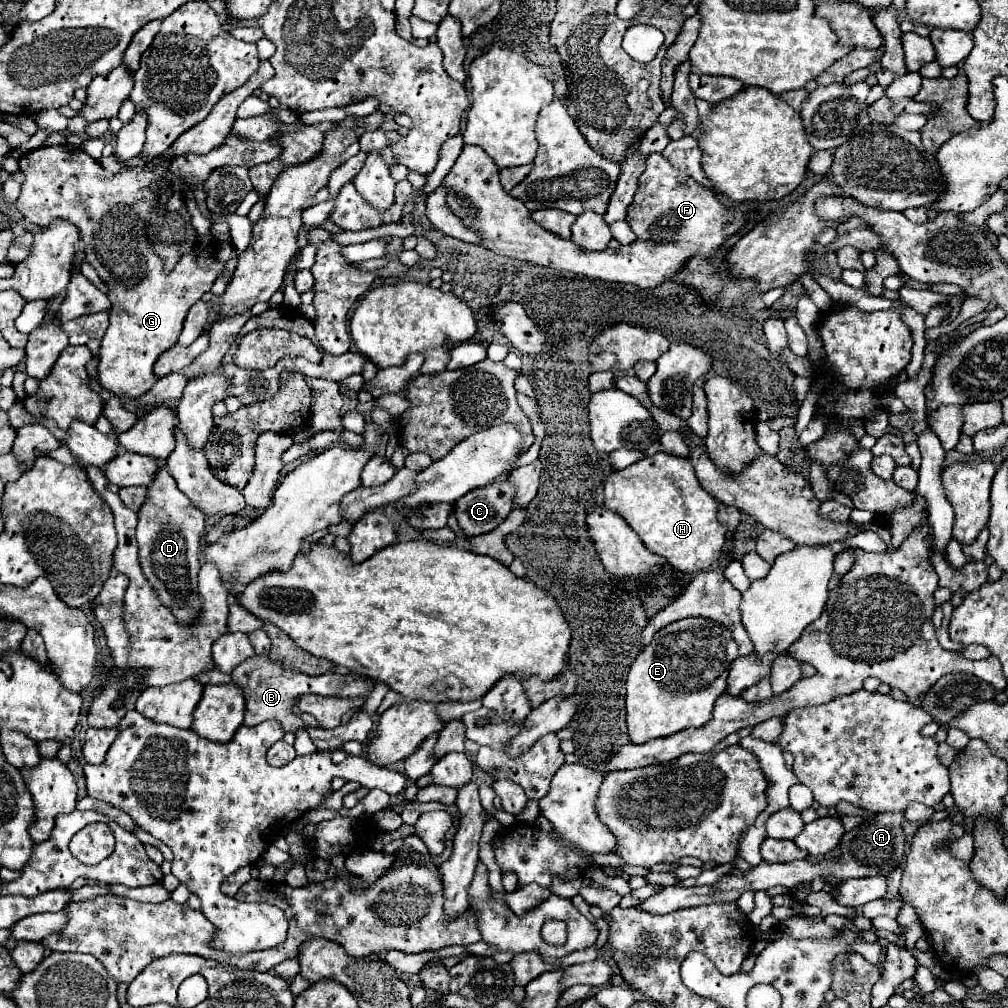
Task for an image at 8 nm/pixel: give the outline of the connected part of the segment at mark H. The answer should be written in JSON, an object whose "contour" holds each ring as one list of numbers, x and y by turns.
{"contour":[[658,451,622,471,610,473,604,485,604,507,620,513,642,543,678,571,708,569,726,543,728,529,718,521,720,503,702,489,686,457]]}

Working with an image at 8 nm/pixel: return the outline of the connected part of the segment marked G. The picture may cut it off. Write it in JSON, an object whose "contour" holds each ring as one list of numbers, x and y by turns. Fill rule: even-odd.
{"contour":[[68,143,40,147,24,153,20,159,20,169,24,171,26,179,22,183,22,193,16,201,16,209,24,215,24,219,28,219,38,227,48,227,54,219,66,219,68,223,74,223,74,227,78,227,80,231,80,241,84,243,86,261,108,285,108,299,112,303,110,325,106,329,106,335,102,337,98,361,98,379,102,387,116,395,126,397,144,395,156,383,152,367,158,355,178,341,188,309,204,293,212,289,216,277,226,267,226,263,218,259,218,243,210,243,214,241,214,235,198,235,198,243,192,245,186,253,182,253,174,269,166,273,164,257,160,257,154,251,148,239,148,223,156,207,154,191,150,191,150,187,154,181,160,179,154,171,146,167,132,167,122,173,108,173,96,159,92,159,88,153]]}

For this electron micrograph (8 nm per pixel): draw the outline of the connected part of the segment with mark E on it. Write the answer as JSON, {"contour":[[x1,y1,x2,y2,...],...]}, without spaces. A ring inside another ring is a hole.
{"contour":[[688,617,682,621,674,621,662,631,658,631,650,645,640,651,626,679,626,723,632,743,646,743,650,739,668,737,686,727,700,727,710,721,714,701,726,691,728,669,736,657,738,645,732,639,730,631,726,631,722,623,714,623,712,619]]}

